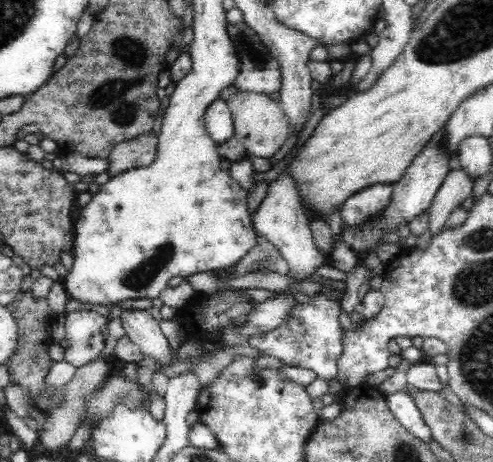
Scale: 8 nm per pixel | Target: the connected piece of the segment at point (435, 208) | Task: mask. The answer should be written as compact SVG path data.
M451 169L428 208L429 234L438 235L449 215L461 202L471 197L474 180L461 169Z

